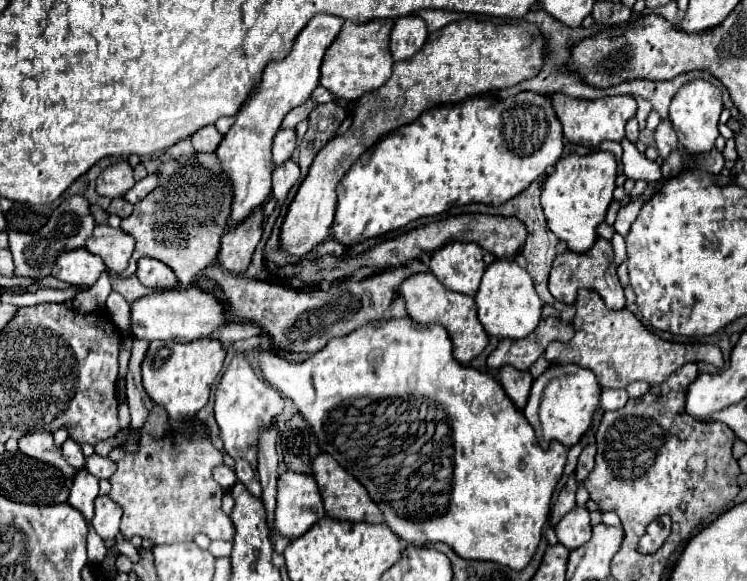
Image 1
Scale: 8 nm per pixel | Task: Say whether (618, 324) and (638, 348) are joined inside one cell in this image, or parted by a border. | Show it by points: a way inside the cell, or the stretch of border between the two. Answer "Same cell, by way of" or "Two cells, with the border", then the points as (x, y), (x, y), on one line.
Same cell, by way of (636, 336)

